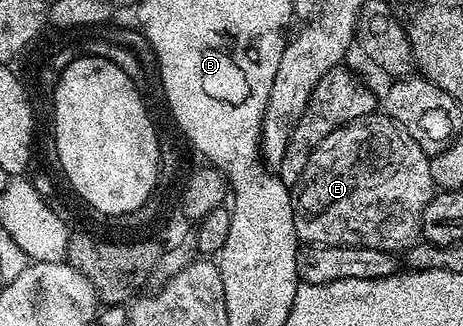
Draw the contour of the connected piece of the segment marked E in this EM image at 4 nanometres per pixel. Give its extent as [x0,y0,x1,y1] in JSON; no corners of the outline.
[293,112,435,252]

